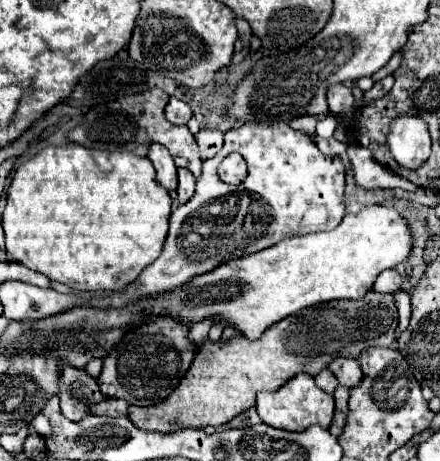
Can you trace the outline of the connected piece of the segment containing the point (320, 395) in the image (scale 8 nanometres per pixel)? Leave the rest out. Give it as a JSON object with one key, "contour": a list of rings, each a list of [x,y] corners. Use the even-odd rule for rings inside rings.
{"contour":[[[295,375],[275,393],[257,395],[257,413],[261,421],[285,431],[305,431],[311,425],[321,425],[323,429],[329,429],[333,419],[333,409],[335,409],[333,395],[321,391],[311,375]]]}

